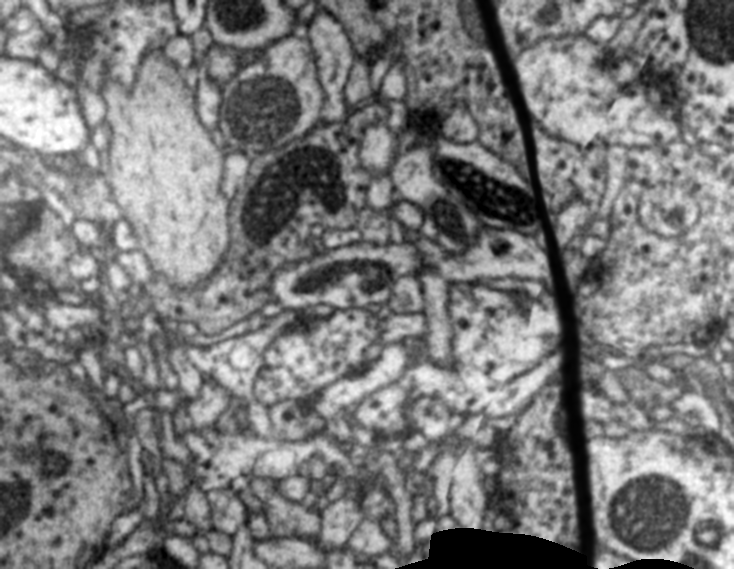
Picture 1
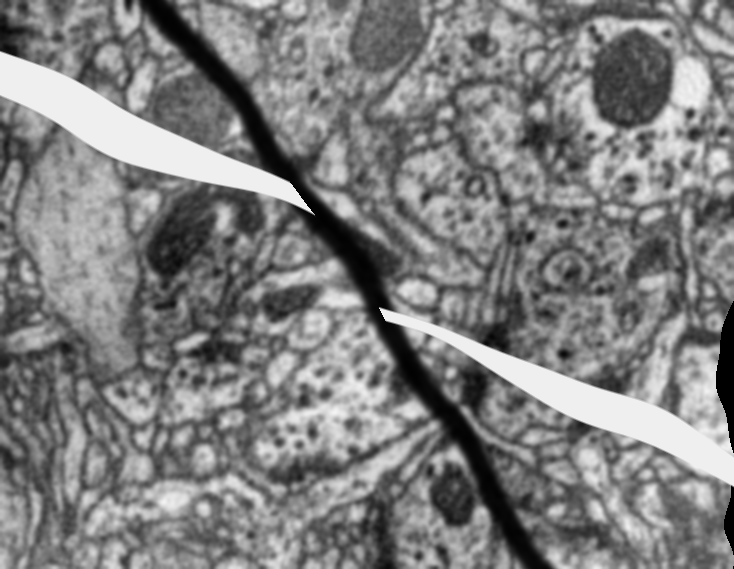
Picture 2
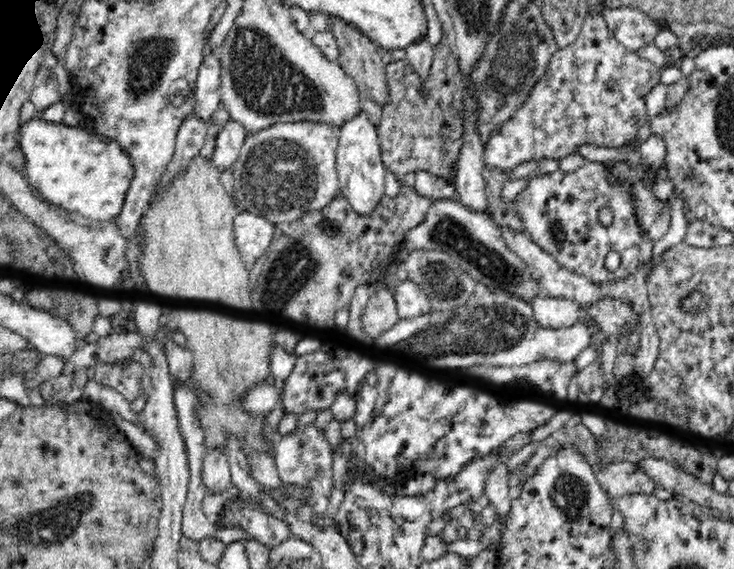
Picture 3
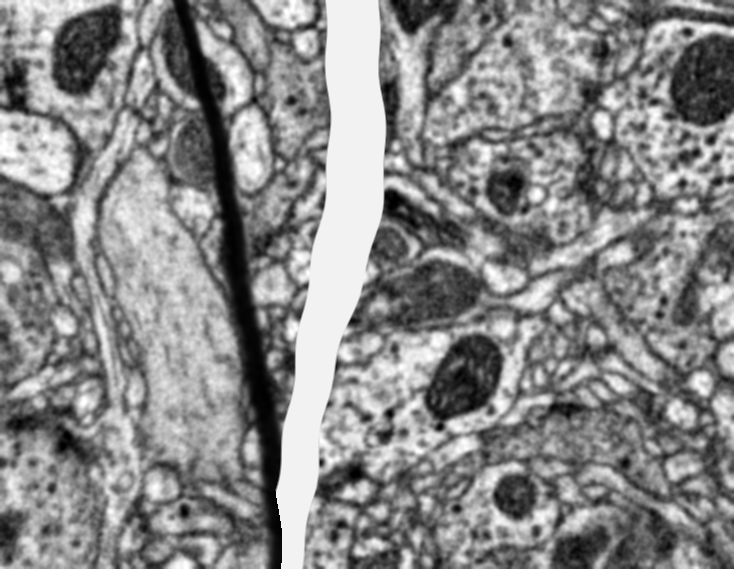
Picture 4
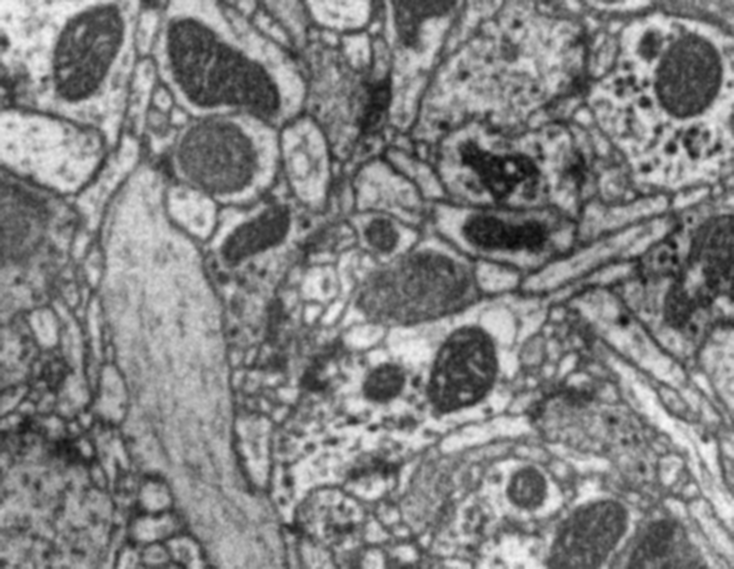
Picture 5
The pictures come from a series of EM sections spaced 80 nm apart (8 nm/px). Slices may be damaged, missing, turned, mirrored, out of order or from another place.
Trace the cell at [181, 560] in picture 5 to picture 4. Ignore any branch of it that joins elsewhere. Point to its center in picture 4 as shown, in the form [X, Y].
[208, 548]

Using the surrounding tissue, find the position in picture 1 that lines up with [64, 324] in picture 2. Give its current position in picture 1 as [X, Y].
[159, 295]

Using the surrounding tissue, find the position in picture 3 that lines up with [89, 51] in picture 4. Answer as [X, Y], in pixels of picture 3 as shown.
[155, 67]

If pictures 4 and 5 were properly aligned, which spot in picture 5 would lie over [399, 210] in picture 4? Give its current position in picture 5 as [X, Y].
[395, 205]

